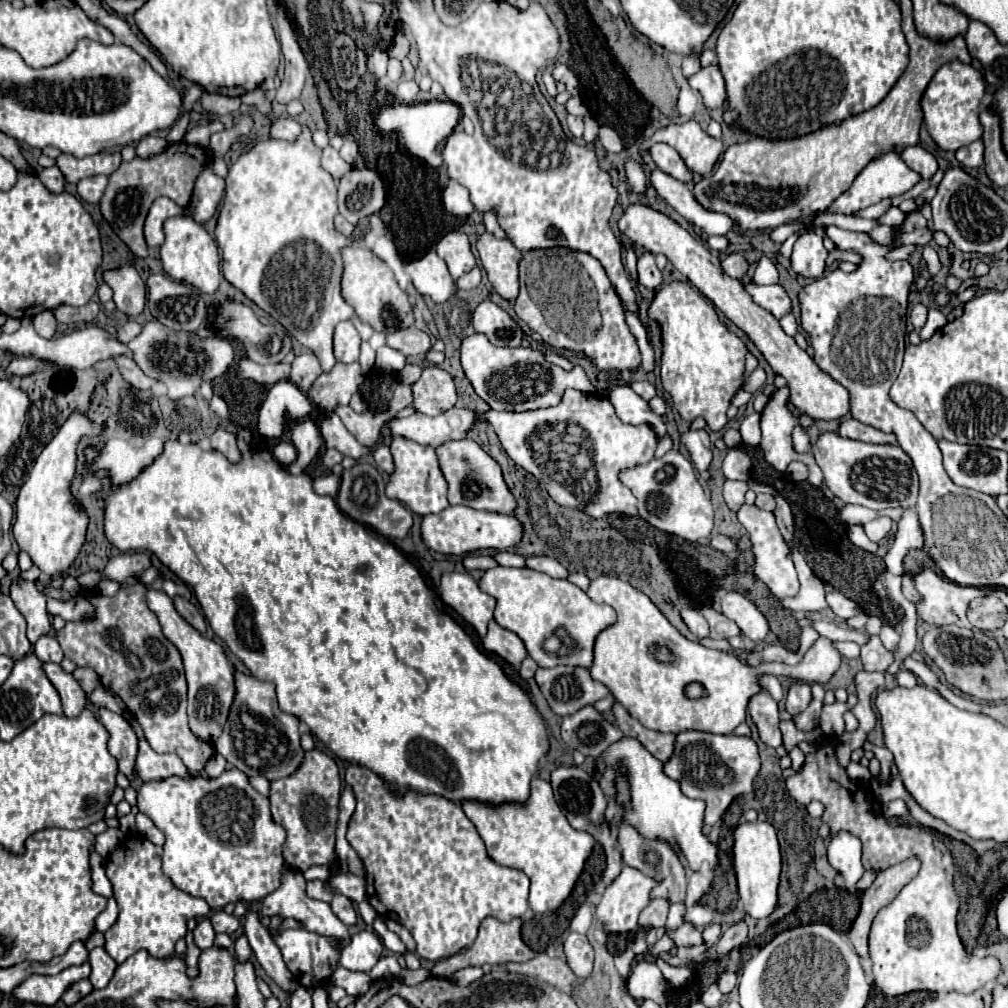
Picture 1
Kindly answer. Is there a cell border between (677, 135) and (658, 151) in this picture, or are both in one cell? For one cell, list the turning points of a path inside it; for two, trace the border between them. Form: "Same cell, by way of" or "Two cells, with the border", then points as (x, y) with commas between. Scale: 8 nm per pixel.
Two cells, with the border (655, 142), (662, 142), (673, 147), (682, 157), (686, 167), (689, 167), (689, 170), (695, 176)

